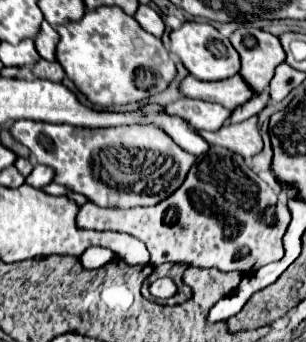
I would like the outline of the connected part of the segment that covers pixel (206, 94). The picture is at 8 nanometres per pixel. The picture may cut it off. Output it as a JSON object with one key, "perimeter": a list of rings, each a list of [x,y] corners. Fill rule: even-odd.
{"perimeter":[[[236,74],[234,78],[226,78],[218,82],[202,82],[202,80],[196,80],[194,76],[188,76],[182,82],[182,94],[188,98],[216,102],[228,110],[234,110],[244,102],[248,102],[256,92],[244,82],[240,74]]]}

